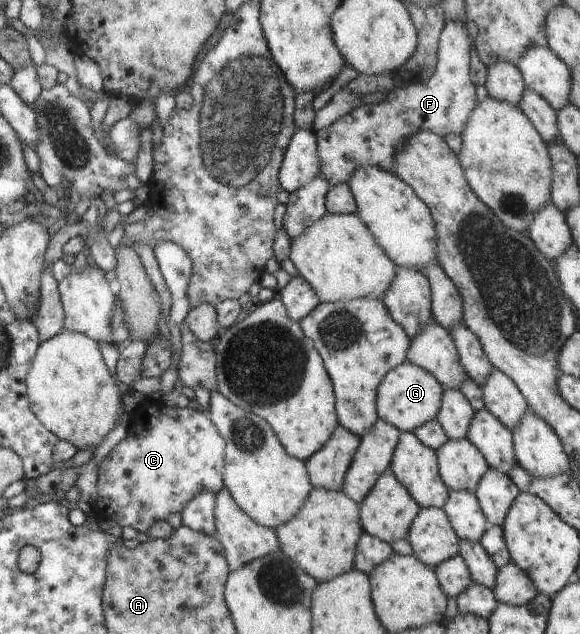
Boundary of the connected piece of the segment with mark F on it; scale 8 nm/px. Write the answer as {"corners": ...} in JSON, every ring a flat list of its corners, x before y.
{"corners":[[447,20,439,39,435,72,425,84,404,84,400,88,385,93,387,99,384,102,377,105,361,105,337,119,331,126,315,133,320,174,327,179,330,186,347,184,351,173,358,168,376,166,392,172,398,149,403,145,403,141,406,141,417,130,430,130,440,137,445,137,449,133,462,135,471,111,479,103,476,86,470,81,470,45,472,43,472,35,462,27,462,24]]}

